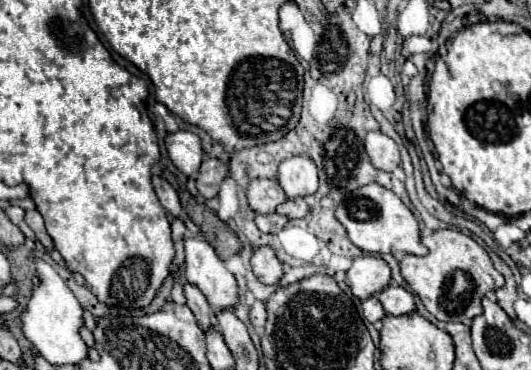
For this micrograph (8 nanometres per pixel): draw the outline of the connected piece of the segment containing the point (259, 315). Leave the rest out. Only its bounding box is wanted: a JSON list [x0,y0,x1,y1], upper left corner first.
[250,300,266,328]

